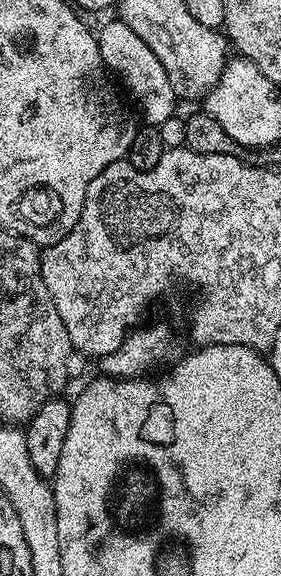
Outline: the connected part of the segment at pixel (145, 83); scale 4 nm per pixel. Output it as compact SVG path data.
M112 18L111 21L105 23L101 28L98 27L96 38L98 40L98 51L101 52L103 63L112 75L117 74L118 78L123 82L139 106L146 125L158 126L176 115L177 110L175 108L179 105L179 99L176 93L173 92L169 76L166 75L165 68L161 65L161 60L157 59L157 56L150 51L149 44L145 43L145 40L141 39L141 36L138 36L137 32L133 32L129 25L118 18Z

